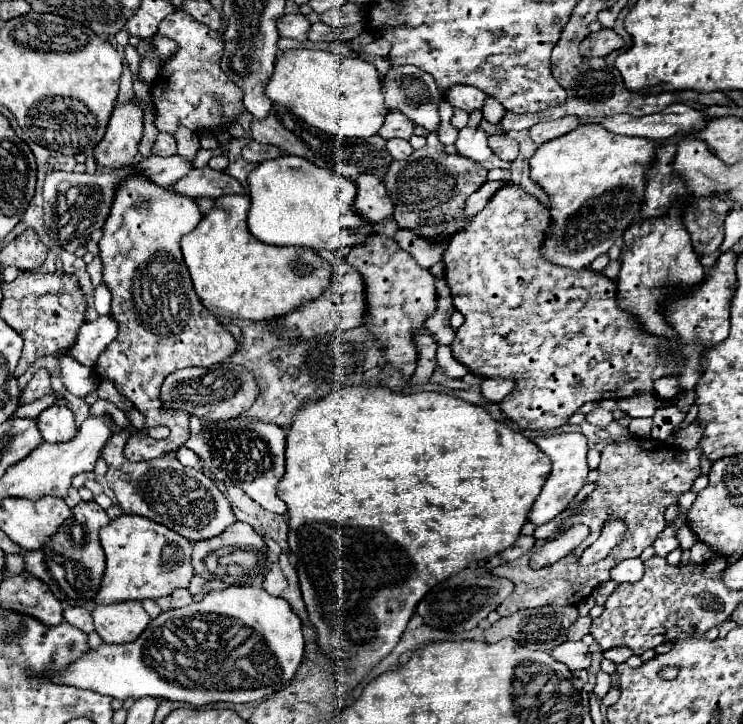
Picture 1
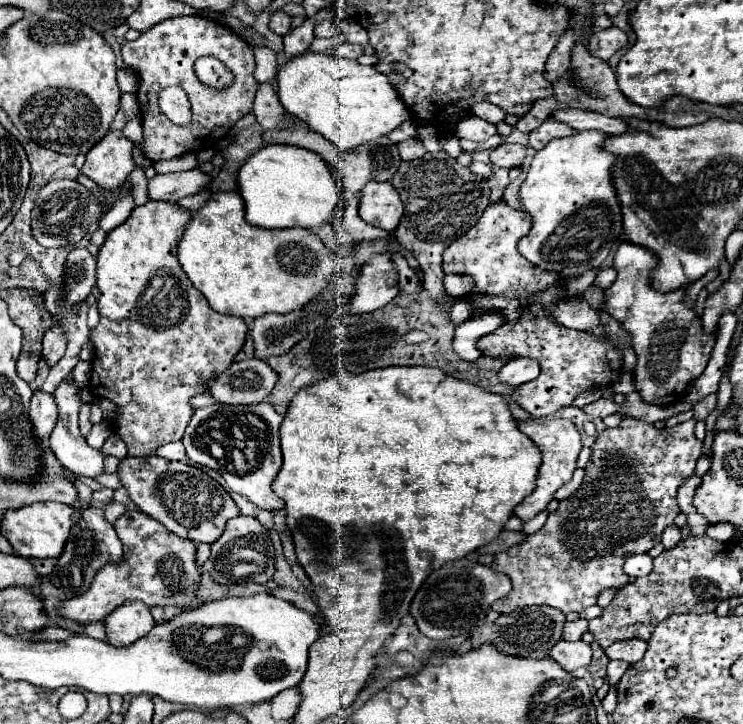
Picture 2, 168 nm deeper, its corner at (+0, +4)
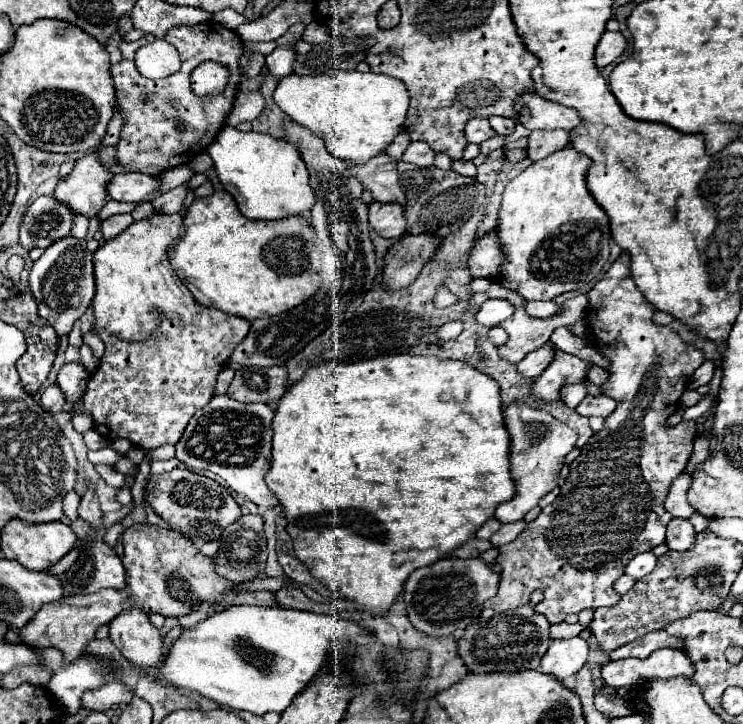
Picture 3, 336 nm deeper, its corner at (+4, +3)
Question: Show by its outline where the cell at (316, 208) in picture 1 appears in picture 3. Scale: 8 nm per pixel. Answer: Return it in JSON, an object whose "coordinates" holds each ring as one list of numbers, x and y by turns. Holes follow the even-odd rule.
{"coordinates":[[224,125,214,143,210,143,208,153,214,161,220,183,248,219,282,219,288,215,302,215,314,205,314,191,310,189,308,171,298,149,284,139,256,131,244,133,236,127]]}

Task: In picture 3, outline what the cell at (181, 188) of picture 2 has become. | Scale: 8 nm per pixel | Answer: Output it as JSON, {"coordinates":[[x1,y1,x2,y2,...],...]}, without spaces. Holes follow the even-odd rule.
{"coordinates":[[120,173,114,175,106,187,108,197,114,201,126,201,126,203,138,203,152,195,160,185,160,179,154,179,150,175,142,173]]}

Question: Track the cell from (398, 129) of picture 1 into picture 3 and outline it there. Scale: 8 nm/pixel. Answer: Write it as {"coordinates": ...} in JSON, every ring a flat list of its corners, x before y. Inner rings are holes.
{"coordinates":[[402,131,392,143,390,143,390,147,386,149,386,153,392,157,392,159,396,159,396,161,400,161,400,157,404,155,404,151,406,151,406,147,410,145,410,135,406,133,406,131]]}

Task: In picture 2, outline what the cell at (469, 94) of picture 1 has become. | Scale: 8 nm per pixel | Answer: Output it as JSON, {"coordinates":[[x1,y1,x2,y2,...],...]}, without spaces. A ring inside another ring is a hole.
{"coordinates":[[486,100,474,102,474,104,470,106,470,114,478,116,478,118,482,118,482,120,486,120,486,122,492,122,492,124,504,120,504,116,506,116,504,110,498,110,498,106,494,106,494,104,486,102]]}

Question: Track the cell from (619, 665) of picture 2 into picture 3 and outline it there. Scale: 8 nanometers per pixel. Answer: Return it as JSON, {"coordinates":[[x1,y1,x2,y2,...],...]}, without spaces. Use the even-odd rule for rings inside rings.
{"coordinates":[[663,648,654,651,648,659,618,659,608,661,602,667,602,679,606,685,620,689,624,685,640,685,650,679,668,677,692,677,694,665,682,651]]}

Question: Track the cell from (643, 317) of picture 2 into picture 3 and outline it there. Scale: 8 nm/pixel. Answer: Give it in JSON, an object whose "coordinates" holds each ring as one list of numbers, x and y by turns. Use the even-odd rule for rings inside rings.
{"coordinates":[[622,253,588,293,590,343,610,361,606,369,610,377,600,391,602,395,612,397,618,407,604,419,604,427,586,441,580,449,580,457,570,463,570,475,554,503,544,507,516,541,500,547,500,555,496,559,502,567,500,587,498,593,484,603,496,613,530,605,550,623,560,623,570,613,616,605,620,595,612,585,620,575,624,575,628,561,634,555,652,551,656,545,664,543,666,525,672,519,672,515,664,509,664,499,672,479,686,469,696,437,696,427,682,427,682,423,678,427,668,427,666,419,678,409,688,377,692,377,692,373,704,363,704,357,702,351,686,345,674,331,660,331,660,325,652,321,656,309,646,299,638,297,636,283,632,283,628,267,630,255]]}

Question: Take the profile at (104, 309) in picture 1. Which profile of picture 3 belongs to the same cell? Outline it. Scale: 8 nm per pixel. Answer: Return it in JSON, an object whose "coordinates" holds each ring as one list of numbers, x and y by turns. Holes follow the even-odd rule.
{"coordinates":[[85,343,80,347,80,356,81,356,80,360,81,363,86,367,86,369,90,373,96,370,100,360,98,360,92,355,91,348]]}

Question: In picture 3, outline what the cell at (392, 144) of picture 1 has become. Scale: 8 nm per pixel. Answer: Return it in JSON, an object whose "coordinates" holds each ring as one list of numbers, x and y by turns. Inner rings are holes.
{"coordinates":[[410,143,410,147,406,149,406,155,402,157,402,161,406,163,414,163,418,167,430,167,434,163,436,153,428,147,428,143]]}

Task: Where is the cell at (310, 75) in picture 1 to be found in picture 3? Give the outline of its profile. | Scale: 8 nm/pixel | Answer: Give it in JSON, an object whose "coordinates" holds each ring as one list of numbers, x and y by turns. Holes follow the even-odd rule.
{"coordinates":[[338,71,332,75,288,75,274,91,276,105,298,125,324,139,326,149,340,161,366,163,382,153,402,131,408,111,408,91,390,75]]}

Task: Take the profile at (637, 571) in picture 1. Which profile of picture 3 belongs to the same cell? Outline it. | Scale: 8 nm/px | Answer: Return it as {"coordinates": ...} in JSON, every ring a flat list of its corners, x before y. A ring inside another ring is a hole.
{"coordinates":[[638,553,628,565,626,565,626,575,630,575,634,581,646,577,650,571,656,567,656,555,650,553]]}

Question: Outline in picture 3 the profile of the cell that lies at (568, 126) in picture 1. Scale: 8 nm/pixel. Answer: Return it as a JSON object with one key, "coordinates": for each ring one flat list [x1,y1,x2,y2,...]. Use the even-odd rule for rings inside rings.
{"coordinates":[[554,129,554,131,532,131,528,137,528,159,540,161,552,155,554,151,564,149,570,143,568,131]]}

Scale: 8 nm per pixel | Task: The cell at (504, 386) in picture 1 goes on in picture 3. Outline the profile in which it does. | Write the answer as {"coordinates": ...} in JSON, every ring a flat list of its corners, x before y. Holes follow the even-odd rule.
{"coordinates":[[548,341,544,347,540,347,538,351,526,355,526,361,522,365,518,365,518,371,524,375,524,377,532,377,536,379,538,375,542,375,542,371,548,367,548,363,552,363,554,359,554,343]]}

